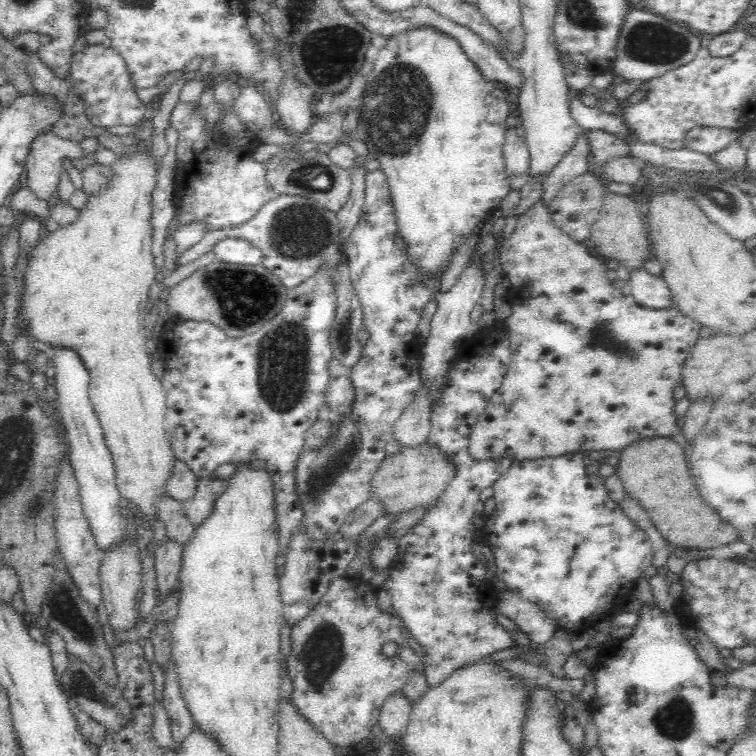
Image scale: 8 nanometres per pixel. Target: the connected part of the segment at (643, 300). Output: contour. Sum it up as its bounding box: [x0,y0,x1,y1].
[628,268,676,310]

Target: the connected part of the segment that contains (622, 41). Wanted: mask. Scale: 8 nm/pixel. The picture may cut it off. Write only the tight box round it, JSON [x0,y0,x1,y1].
[612,5,701,81]

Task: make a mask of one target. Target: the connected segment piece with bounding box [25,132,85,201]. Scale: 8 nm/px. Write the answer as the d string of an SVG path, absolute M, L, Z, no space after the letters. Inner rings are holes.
M53 132L34 140L26 160L27 189L38 200L50 200L57 192L62 168L61 158L80 159L85 156L80 143L59 137Z

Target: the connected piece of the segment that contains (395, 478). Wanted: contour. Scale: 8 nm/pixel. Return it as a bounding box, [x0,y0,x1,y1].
[371,440,459,514]

